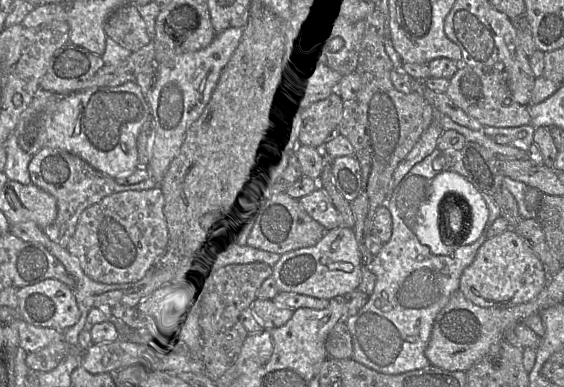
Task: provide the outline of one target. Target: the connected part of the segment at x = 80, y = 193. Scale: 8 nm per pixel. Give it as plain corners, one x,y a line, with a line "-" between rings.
44,146
32,156
28,165
31,183
48,192
57,202
57,217
43,231
49,239
67,248
81,213
115,192
116,179
96,170
82,158
58,148

